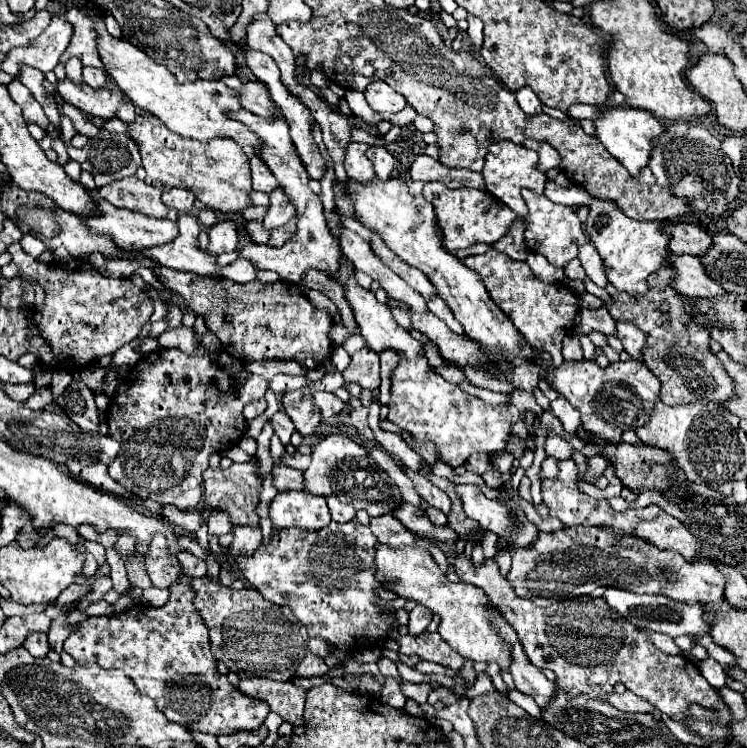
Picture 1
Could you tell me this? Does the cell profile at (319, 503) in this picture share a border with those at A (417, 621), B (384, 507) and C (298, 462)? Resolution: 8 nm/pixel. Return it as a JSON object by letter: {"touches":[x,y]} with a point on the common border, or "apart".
{"A":"apart","B":{"touches":[314,494]},"C":"apart"}

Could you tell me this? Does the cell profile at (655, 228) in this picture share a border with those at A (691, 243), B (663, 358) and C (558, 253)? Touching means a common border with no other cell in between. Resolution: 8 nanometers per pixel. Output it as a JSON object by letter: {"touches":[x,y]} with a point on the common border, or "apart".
{"A":{"touches":[669,237]},"B":{"touches":[647,283]},"C":{"touches":[585,232]}}

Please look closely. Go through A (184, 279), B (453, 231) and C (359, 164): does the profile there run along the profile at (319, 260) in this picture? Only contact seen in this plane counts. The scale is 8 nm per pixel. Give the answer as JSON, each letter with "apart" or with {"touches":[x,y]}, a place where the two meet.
{"A":{"touches":[290,282]},"B":"apart","C":"apart"}

